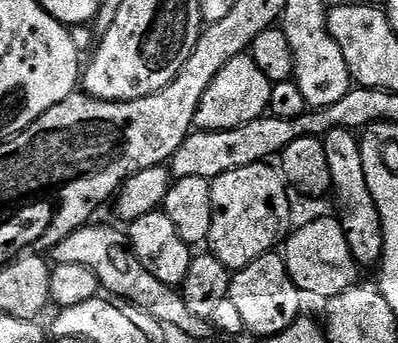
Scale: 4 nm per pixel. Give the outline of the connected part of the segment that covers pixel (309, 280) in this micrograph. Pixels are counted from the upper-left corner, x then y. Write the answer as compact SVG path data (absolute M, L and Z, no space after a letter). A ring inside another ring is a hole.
M321 216L318 220L309 220L293 237L291 236L283 244L285 265L295 286L306 297L338 296L358 283L359 266L351 254L351 246L347 246L340 219L333 217L332 220L329 216Z

